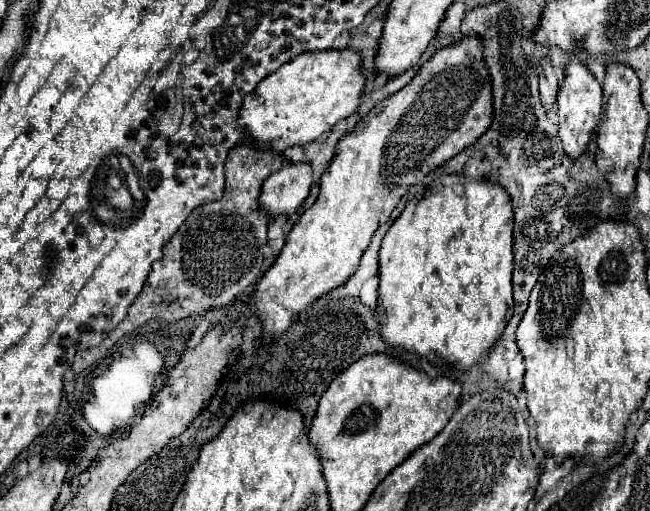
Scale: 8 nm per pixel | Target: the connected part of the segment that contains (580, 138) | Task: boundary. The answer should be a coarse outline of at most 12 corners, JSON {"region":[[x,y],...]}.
{"region":[[572,60],[558,90],[558,138],[570,160],[602,118],[602,86]]}

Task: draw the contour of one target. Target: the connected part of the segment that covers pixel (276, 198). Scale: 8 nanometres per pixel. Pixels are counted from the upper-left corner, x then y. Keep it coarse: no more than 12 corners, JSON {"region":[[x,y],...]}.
{"region":[[286,164],[264,182],[258,206],[270,220],[308,198],[308,164]]}

